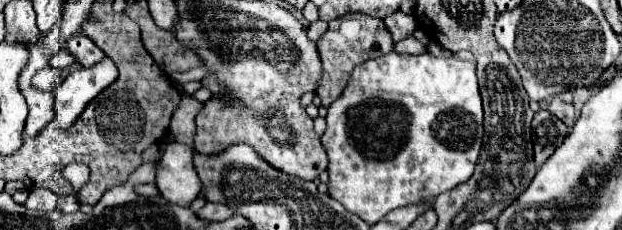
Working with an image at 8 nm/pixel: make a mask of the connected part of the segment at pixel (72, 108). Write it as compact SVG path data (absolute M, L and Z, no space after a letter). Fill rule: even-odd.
M104 57L92 67L78 67L72 71L62 85L54 90L54 119L60 129L68 129L72 121L84 111L88 101L92 101L102 89L114 83L118 69L112 59Z

